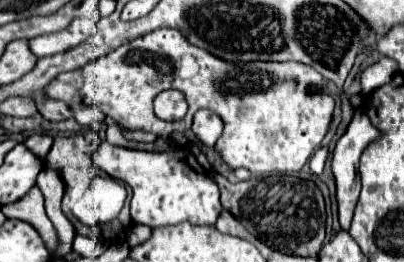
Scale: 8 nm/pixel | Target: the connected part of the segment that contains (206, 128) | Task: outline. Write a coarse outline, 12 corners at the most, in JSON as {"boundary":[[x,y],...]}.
{"boundary":[[208,109],[194,115],[194,133],[214,145],[222,135],[222,119]]}

